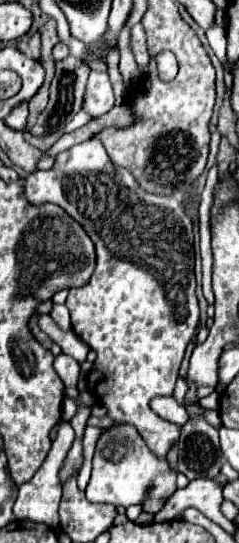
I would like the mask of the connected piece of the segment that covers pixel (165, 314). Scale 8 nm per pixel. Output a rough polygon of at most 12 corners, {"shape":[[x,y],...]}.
{"shape":[[96,137],[26,179],[98,253],[70,289],[90,393],[166,457],[200,321],[192,221]]}

